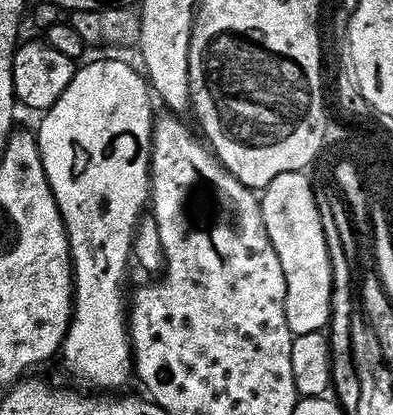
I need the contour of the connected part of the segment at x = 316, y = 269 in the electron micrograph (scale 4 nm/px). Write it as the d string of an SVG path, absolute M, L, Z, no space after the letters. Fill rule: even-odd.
M305 171L279 173L279 177L266 185L259 195L261 220L279 257L279 265L283 265L283 277L287 285L287 325L294 335L315 333L328 324L333 292L327 241L323 241L323 229L319 225L319 213L315 209L314 184L309 183L307 176Z

